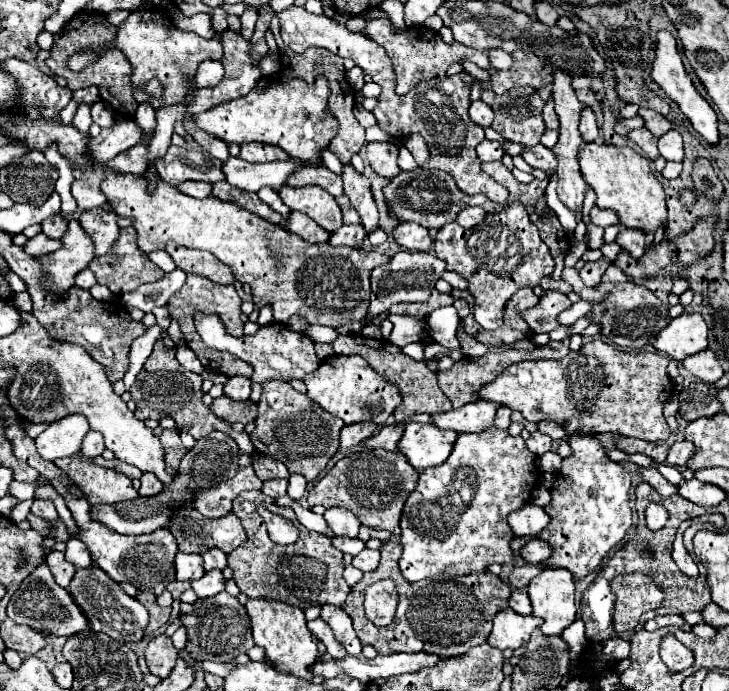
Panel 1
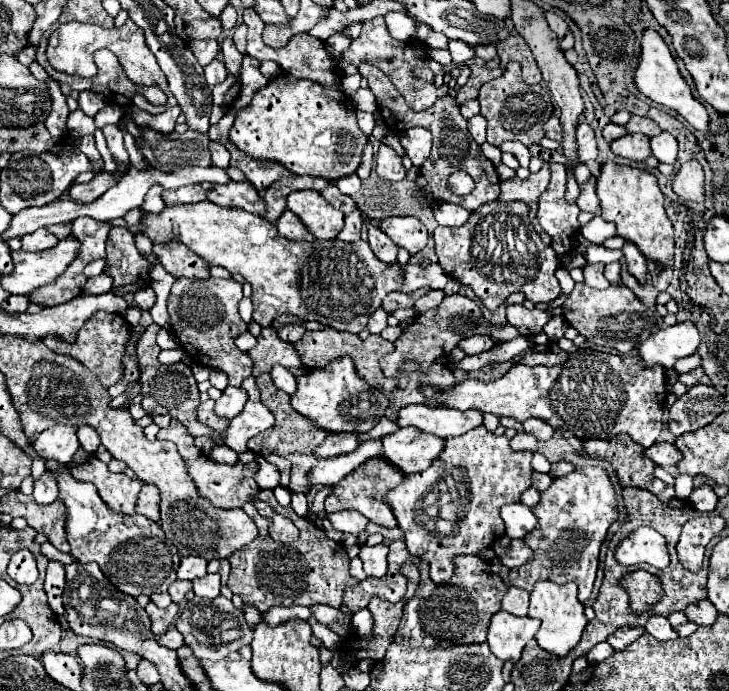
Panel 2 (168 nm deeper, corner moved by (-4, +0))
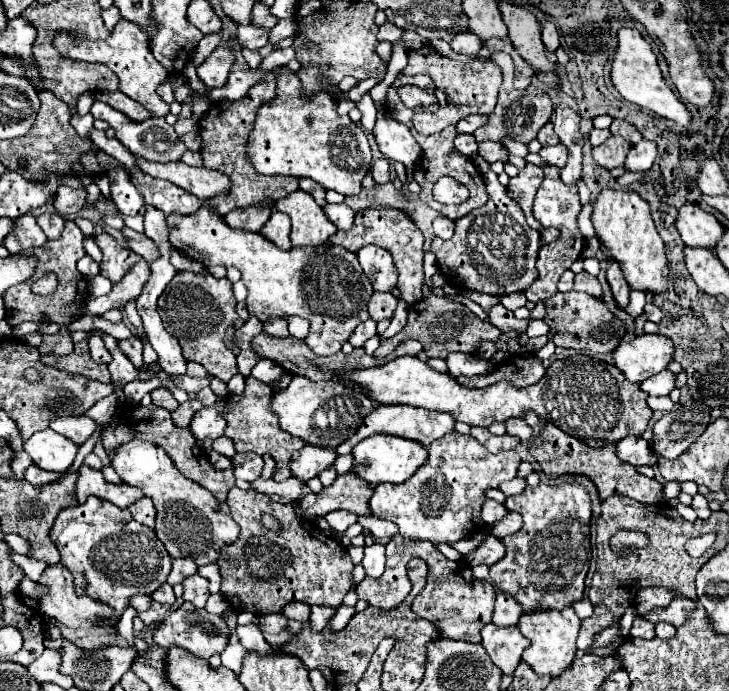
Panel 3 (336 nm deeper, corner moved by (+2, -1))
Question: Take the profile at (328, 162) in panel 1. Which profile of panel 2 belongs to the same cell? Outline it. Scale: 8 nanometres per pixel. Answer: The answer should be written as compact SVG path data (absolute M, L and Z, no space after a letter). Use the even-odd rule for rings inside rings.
M346 175L344 179L336 181L336 187L346 195L354 195L360 189L360 185L362 185L362 179L358 175Z

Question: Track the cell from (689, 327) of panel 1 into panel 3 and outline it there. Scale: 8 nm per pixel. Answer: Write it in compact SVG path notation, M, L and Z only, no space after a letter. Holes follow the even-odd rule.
M642 334L632 342L622 342L612 358L614 366L626 374L630 382L644 382L646 378L666 370L674 348L666 336Z

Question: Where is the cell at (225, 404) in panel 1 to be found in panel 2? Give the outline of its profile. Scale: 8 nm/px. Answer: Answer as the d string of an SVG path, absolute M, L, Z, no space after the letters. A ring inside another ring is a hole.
M208 399L206 403L200 403L200 405L198 405L198 419L200 419L200 423L212 427L214 431L222 431L222 429L228 427L230 419L220 419L220 417L216 415L216 411L214 411L214 403L216 403L216 401L212 401L212 399Z

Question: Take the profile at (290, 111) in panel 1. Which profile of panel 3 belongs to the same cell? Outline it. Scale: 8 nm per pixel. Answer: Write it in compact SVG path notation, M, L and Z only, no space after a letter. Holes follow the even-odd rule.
M296 74L278 76L276 98L258 110L248 140L248 156L260 174L284 174L312 178L326 190L354 196L362 190L362 178L370 170L370 144L360 126L348 116L336 114L336 100L328 92L312 98L300 92Z

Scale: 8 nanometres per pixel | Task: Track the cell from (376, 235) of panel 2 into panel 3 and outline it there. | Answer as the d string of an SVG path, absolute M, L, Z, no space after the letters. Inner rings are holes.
M364 246L362 252L358 252L358 262L370 278L374 292L392 292L392 288L396 288L398 272L390 252L378 246Z

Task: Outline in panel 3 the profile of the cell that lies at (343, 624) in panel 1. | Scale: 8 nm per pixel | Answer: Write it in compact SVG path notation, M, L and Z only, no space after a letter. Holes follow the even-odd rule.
M290 602L290 604L286 604L286 608L282 608L282 614L290 620L304 622L310 618L310 606L302 604L302 602Z

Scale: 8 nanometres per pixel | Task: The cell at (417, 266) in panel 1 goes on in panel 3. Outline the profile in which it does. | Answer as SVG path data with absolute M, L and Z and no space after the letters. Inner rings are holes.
M368 318L366 322L358 324L358 328L354 330L354 334L350 336L348 342L350 342L354 348L360 348L360 346L364 346L364 342L366 342L368 338L372 338L372 336L376 336L376 322L374 322L372 318Z

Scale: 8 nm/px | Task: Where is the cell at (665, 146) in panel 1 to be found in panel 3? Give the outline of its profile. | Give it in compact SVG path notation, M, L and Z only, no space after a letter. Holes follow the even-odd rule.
M640 140L630 148L624 168L628 172L646 172L652 168L654 160L656 160L656 144L648 140Z

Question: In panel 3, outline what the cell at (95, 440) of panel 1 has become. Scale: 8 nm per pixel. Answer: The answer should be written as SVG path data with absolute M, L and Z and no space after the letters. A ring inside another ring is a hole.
M58 416L54 420L50 420L50 428L66 438L70 438L74 444L84 444L90 434L96 430L96 422L92 418L86 416L78 416L78 418L66 418L66 416Z

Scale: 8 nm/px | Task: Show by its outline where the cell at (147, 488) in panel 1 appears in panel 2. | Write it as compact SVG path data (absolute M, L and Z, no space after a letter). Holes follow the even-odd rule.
M144 483L140 493L138 493L138 503L136 503L136 513L158 521L160 519L160 491L156 485Z

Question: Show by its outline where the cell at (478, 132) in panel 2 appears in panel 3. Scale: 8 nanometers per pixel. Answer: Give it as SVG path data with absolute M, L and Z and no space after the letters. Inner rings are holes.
M460 134L454 140L454 146L458 148L458 152L462 152L462 156L466 158L474 158L476 156L476 140L472 134Z

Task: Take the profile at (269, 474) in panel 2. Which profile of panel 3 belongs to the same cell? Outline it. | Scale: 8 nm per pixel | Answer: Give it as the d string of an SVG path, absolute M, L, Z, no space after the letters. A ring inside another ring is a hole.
M242 452L242 454L234 454L232 456L232 466L234 466L236 478L252 482L252 480L260 478L264 462L262 462L262 456L258 456L258 454Z

